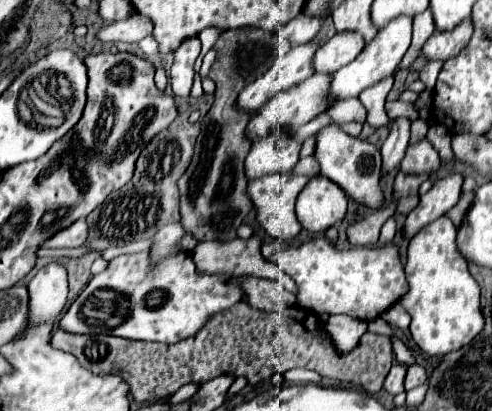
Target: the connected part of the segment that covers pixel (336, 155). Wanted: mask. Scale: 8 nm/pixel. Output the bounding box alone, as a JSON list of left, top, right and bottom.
[315,123,383,209]

